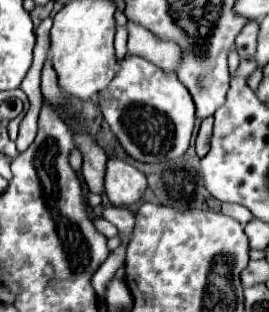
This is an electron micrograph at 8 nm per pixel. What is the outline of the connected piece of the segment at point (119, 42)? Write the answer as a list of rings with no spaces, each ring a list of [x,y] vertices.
[[[122,26],[116,28],[116,38],[114,38],[114,48],[116,48],[116,60],[122,62],[126,58],[126,30]]]

